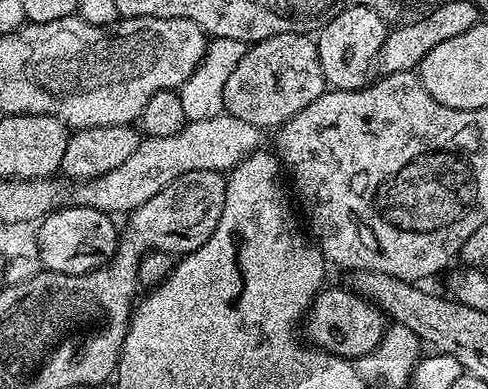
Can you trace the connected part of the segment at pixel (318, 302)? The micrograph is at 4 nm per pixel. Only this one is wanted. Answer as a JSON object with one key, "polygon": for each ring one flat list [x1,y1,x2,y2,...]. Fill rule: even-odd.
{"polygon":[[334,286,319,290,314,302,310,305,310,309,306,312,304,319,304,338,309,345,317,346,320,350,327,350,330,354,335,354,341,358,351,360,367,356,381,342,381,338,385,336,388,327,388,319,382,313,382,309,375,306,366,298,362,298,359,294,354,293,353,289,346,288,341,290,340,287]]}

